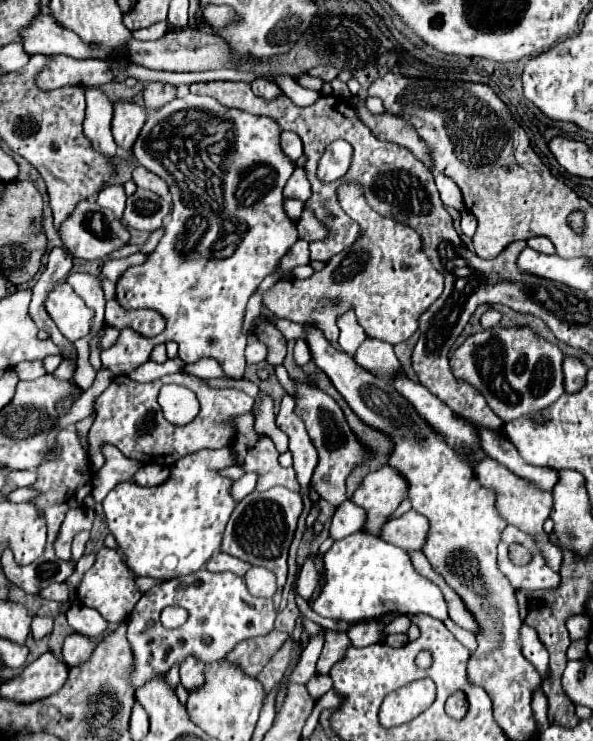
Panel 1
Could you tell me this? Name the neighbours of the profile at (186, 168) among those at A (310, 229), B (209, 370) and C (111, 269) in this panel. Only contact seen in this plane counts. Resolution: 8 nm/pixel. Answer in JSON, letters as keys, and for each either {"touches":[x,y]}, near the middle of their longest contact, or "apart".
{"A":{"touches":[297,230]},"B":{"touches":[210,357]},"C":{"touches":[132,266]}}

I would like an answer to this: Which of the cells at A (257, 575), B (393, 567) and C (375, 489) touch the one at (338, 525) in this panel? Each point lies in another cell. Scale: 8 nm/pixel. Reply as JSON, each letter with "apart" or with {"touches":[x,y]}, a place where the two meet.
{"A":"apart","B":{"touches":[349,534]},"C":{"touches":[365,510]}}

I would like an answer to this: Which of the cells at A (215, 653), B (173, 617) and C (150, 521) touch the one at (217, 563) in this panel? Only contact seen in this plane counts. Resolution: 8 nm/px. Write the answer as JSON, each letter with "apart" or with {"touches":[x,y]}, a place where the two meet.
{"A":{"touches":[223,571]},"B":"apart","C":{"touches":[212,556]}}

